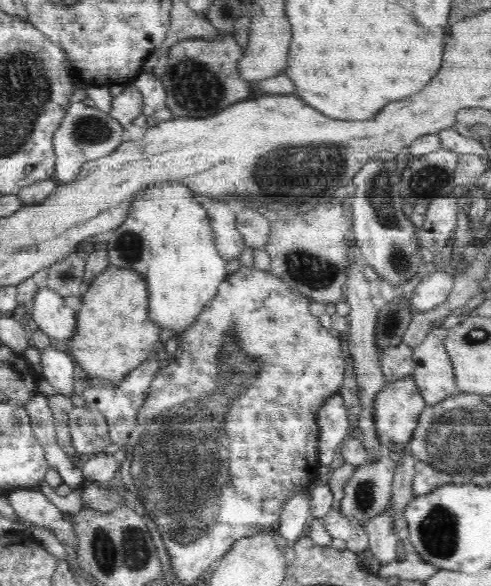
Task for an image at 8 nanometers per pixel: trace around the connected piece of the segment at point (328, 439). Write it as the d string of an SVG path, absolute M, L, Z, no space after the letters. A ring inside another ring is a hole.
M333 394L318 411L319 437L317 449L319 463L323 467L333 463L342 443L352 434L348 430L348 409L344 408L343 402L342 395Z

